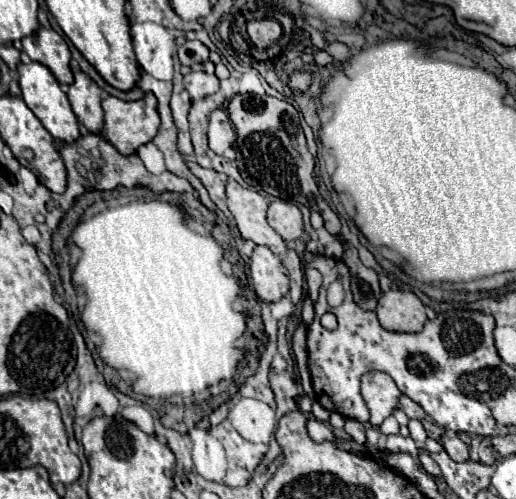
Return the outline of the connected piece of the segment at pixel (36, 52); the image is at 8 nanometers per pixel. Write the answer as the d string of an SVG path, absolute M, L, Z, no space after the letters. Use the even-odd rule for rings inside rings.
M40 26L36 34L22 38L22 48L30 60L48 66L60 84L72 84L70 48L56 30Z

